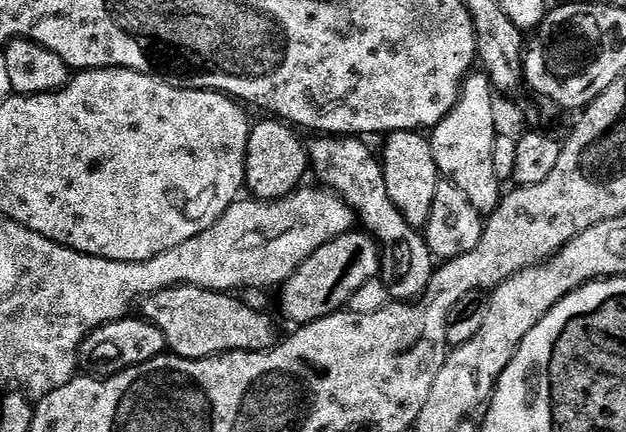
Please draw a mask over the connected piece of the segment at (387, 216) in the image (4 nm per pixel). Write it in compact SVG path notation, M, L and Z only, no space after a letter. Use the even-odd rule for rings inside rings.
M314 137L309 140L310 165L313 174L318 174L323 184L329 190L335 191L345 199L348 206L354 210L357 222L369 234L378 240L382 249L382 270L380 278L388 289L391 300L414 301L421 297L428 289L428 281L432 281L436 260L434 254L428 249L423 232L419 228L408 225L404 217L400 215L400 209L392 203L392 197L388 197L388 185L384 185L384 173L377 154L370 152L369 142L358 137Z

